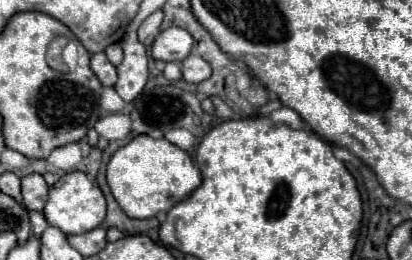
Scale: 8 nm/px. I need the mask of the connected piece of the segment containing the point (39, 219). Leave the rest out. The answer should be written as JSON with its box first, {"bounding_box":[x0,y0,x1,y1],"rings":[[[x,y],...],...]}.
{"bounding_box":[29,211,48,236],"rings":[[[29,211],[29,217],[32,224],[32,231],[35,232],[33,234],[35,236],[41,236],[48,226],[44,215],[37,211]]]}

